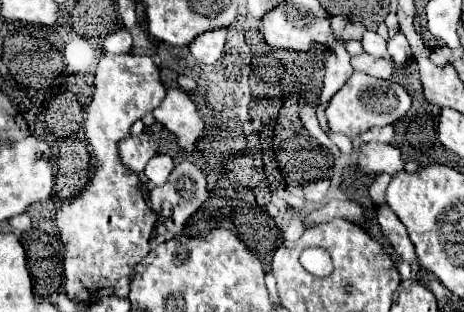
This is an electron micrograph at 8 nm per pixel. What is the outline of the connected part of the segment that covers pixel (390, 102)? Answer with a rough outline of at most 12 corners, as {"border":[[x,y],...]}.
{"border":[[354,72],[332,96],[332,132],[358,138],[398,122],[412,96]]}

